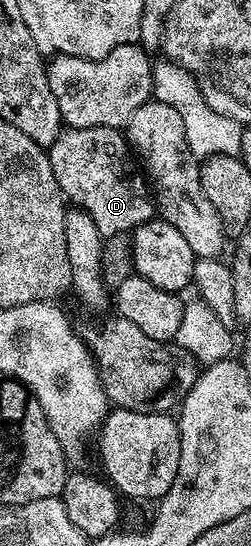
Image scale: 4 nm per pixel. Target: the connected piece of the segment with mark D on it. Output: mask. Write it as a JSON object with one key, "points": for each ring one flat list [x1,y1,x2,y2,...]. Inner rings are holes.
{"points":[[64,127,49,146,49,155,53,174,64,197,74,207,87,212,100,236,134,233,156,215,157,208,148,189,143,189,141,181,127,177,132,153,126,135,120,129]]}

